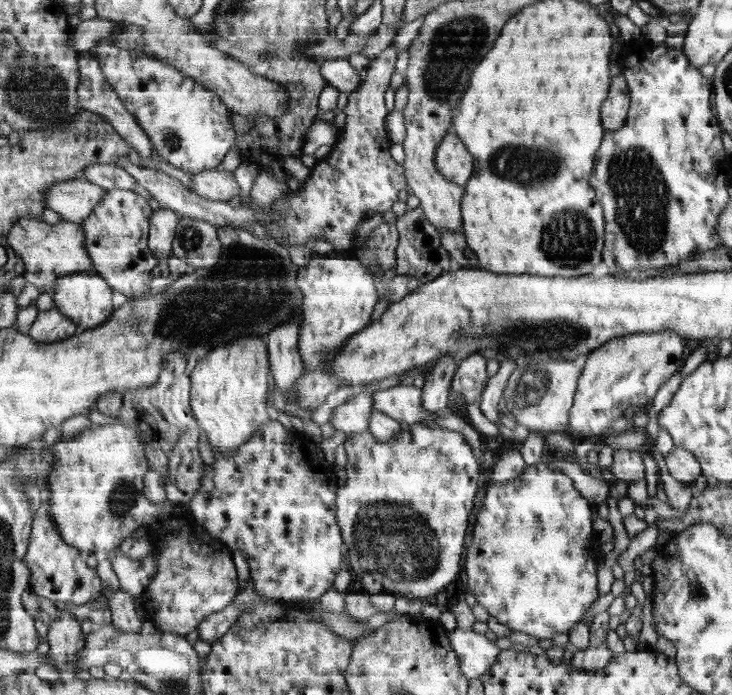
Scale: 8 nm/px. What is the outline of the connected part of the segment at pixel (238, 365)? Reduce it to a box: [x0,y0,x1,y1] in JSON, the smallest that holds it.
[191,336,273,452]

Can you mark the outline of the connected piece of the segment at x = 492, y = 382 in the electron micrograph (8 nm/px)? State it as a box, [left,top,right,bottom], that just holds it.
[479,358,515,422]

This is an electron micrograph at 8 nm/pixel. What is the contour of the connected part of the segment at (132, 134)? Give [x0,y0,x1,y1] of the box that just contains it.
[79,52,153,166]

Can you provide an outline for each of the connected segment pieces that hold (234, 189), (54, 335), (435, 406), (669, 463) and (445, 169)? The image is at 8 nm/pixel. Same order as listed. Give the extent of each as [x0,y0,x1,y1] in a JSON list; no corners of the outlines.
[[193,170,241,202],[29,308,79,344],[425,354,459,412],[665,448,703,488],[437,132,475,188]]

